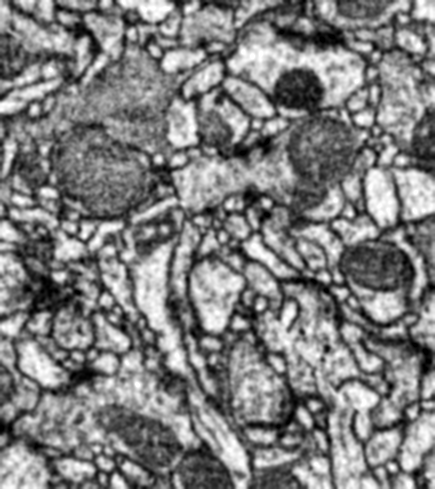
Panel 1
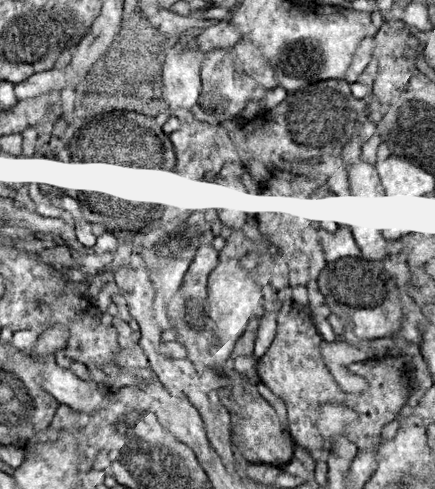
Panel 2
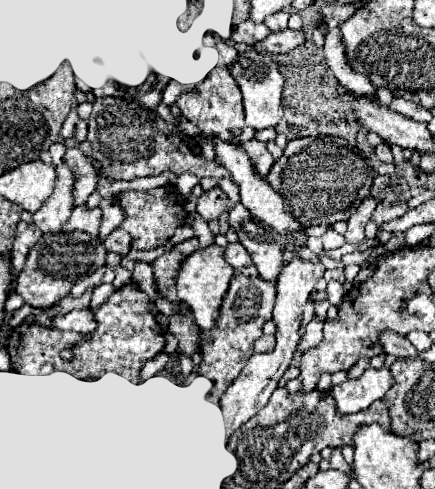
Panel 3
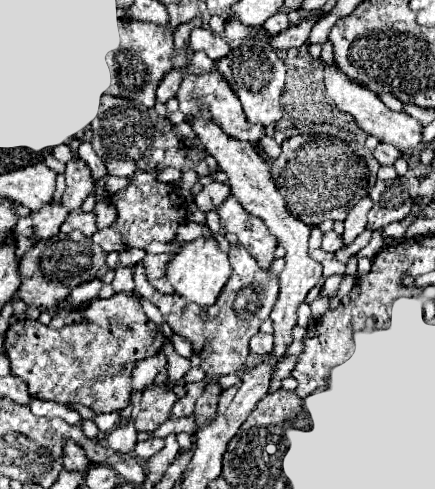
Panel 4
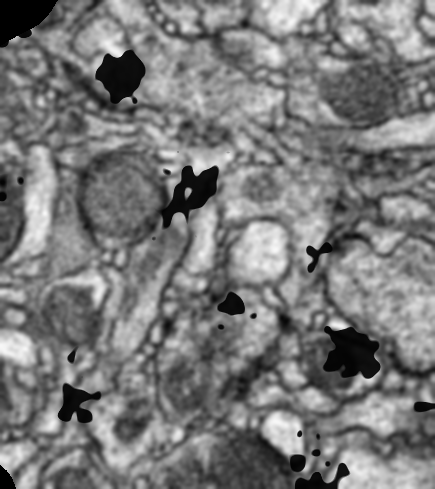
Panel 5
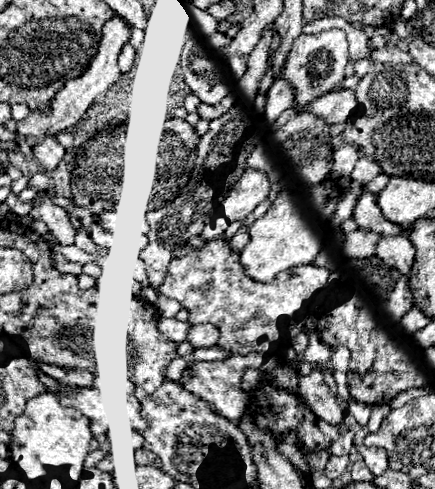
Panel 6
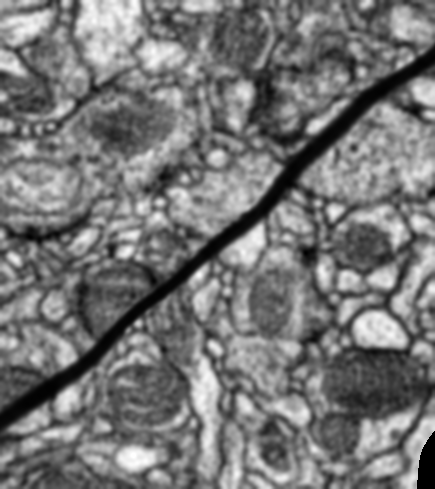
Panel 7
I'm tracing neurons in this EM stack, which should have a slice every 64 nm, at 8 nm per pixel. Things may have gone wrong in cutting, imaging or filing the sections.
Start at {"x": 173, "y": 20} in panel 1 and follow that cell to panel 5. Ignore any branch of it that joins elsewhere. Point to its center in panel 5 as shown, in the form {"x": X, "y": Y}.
{"x": 15, "y": 314}

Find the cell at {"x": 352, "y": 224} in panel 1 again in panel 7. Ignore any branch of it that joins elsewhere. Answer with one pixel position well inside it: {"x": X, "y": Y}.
{"x": 351, "y": 281}

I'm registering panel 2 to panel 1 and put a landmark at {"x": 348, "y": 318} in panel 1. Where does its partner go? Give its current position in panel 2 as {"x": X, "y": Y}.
{"x": 327, "y": 338}

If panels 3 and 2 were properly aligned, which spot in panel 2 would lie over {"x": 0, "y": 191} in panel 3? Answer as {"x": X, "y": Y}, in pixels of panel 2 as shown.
{"x": 428, "y": 188}

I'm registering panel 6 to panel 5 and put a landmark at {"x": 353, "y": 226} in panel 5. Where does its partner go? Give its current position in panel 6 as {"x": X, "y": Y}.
{"x": 310, "y": 342}

